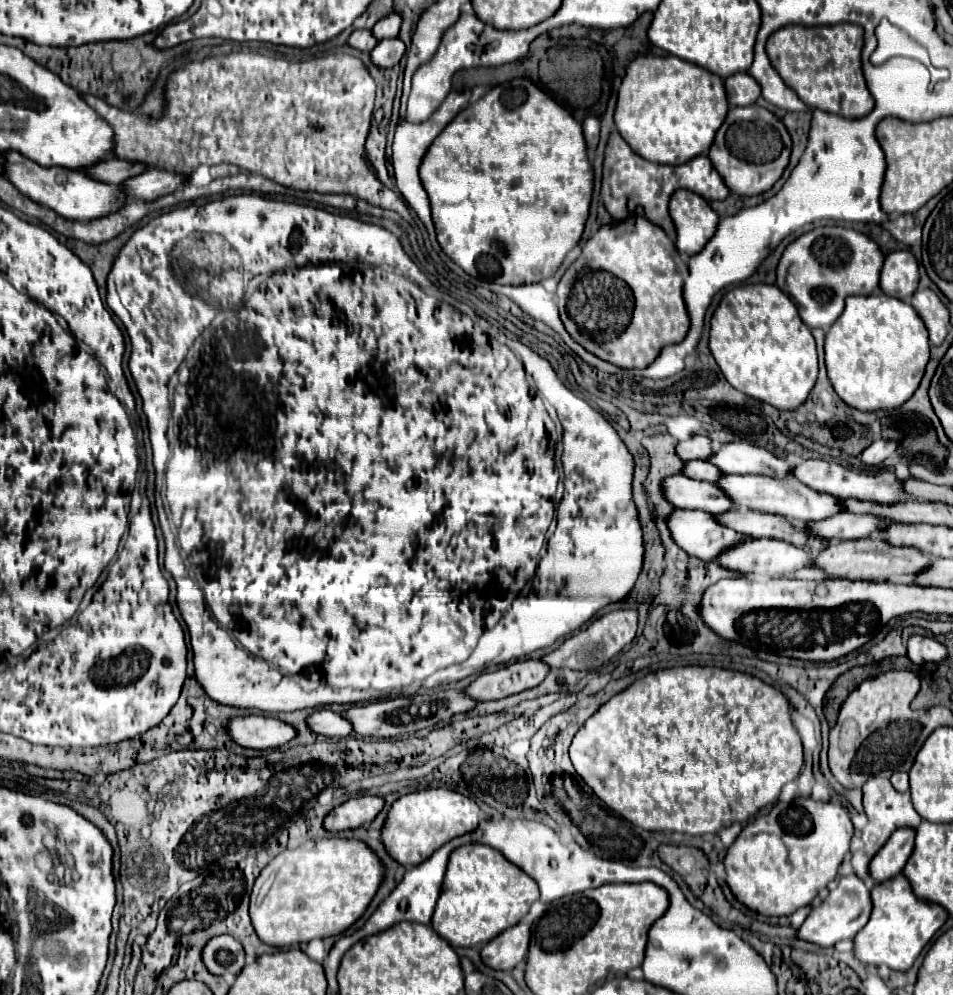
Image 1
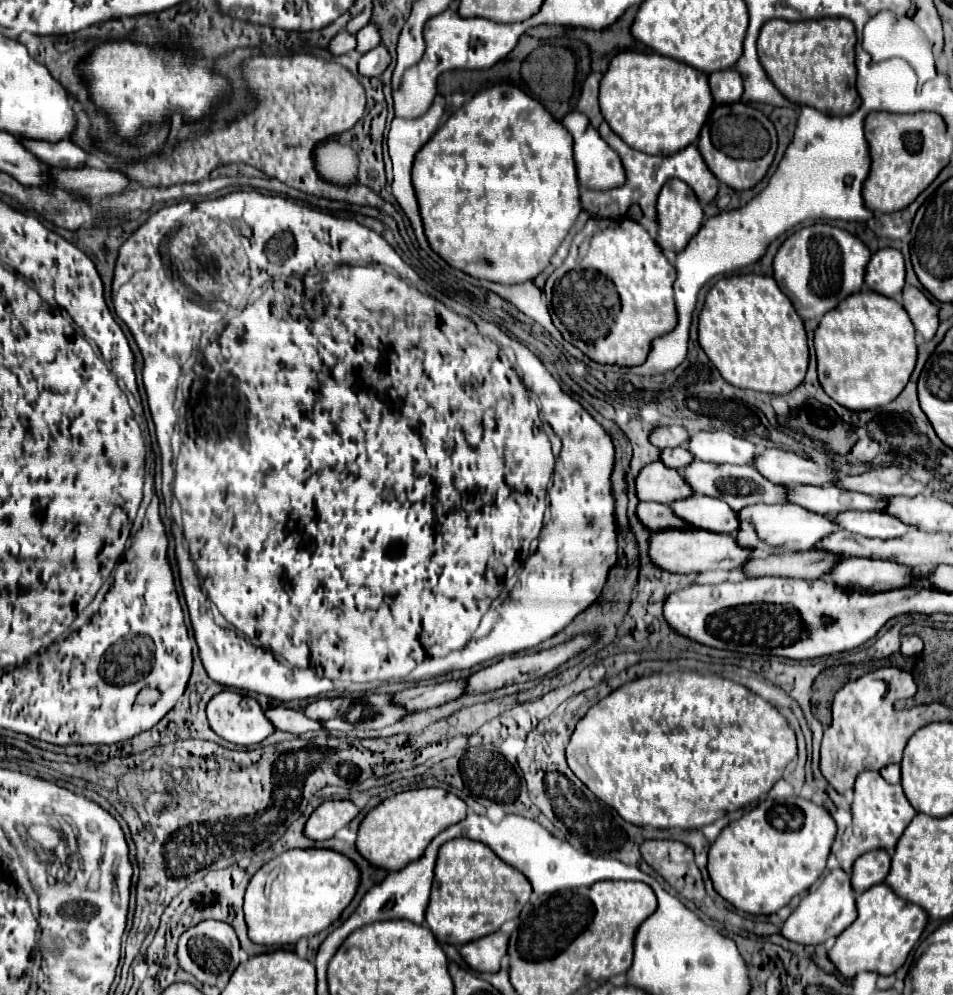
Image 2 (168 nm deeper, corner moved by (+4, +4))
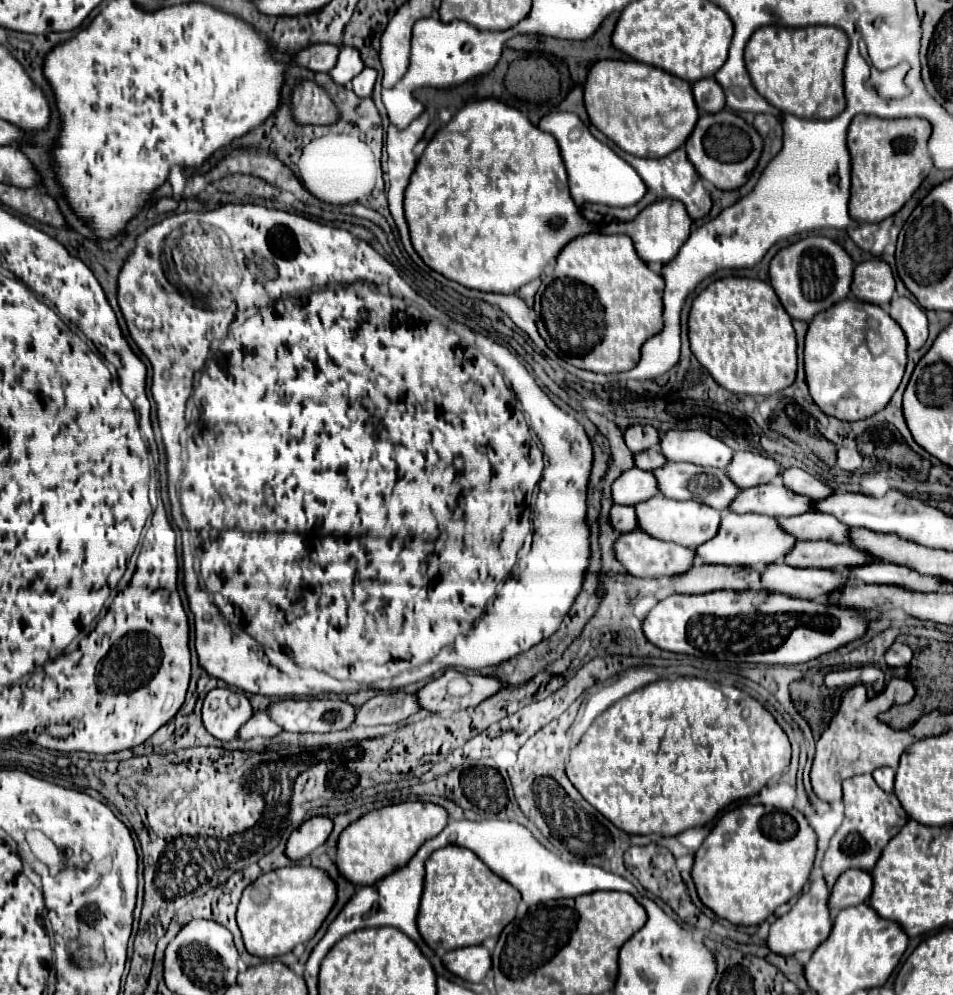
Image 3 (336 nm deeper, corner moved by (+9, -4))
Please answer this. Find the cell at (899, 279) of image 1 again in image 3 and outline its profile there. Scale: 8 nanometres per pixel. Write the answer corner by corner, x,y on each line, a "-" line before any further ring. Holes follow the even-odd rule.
867,260
855,266
851,292
869,304
889,306
895,294
895,278
885,260

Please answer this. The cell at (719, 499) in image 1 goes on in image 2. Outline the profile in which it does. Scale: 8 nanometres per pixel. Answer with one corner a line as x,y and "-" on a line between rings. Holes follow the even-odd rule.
650,462
636,476
638,500
670,504
690,494
692,494
692,488
684,482
680,472
666,468
662,462

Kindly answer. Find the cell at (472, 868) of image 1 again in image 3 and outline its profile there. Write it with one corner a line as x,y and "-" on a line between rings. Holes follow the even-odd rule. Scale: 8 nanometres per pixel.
455,844
435,850
425,862
425,872
417,928
431,950
447,952
477,946
489,936
499,936
503,928
513,922
521,894
493,874
471,850

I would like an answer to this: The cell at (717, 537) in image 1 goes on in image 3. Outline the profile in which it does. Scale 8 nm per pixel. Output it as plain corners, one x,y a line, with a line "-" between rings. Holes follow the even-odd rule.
613,506
613,510
611,510
611,524
615,526
617,532
637,530
639,522
635,518
635,508
631,508
631,506

